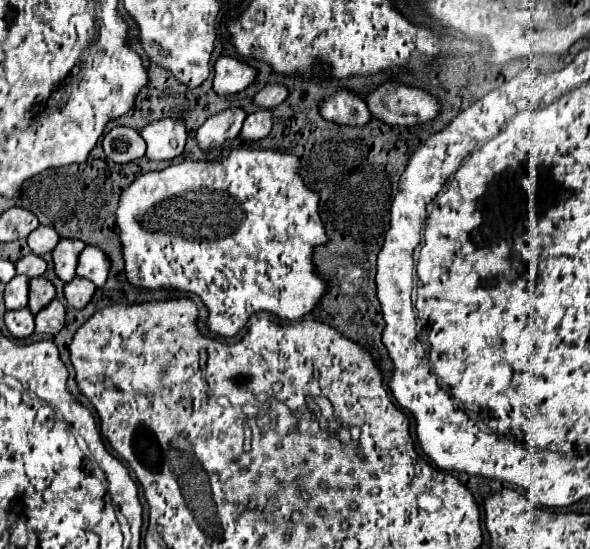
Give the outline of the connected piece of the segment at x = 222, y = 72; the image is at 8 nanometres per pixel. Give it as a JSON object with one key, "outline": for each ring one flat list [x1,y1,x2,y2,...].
{"outline":[[222,56,214,64,214,92,216,94,238,94,254,82,256,70,246,62]]}

